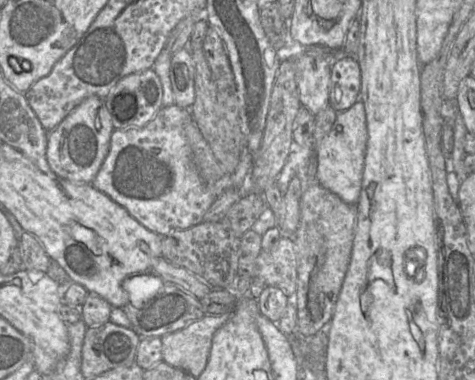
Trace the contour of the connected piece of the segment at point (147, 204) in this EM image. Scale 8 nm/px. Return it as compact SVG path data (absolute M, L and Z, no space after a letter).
M174 103L163 106L142 128L114 129L109 152L91 183L97 190L126 209L142 226L161 237L201 223L203 216L219 196L213 193L213 184L208 184L201 178L194 164L192 150L184 132L186 124L191 121L191 111Z

